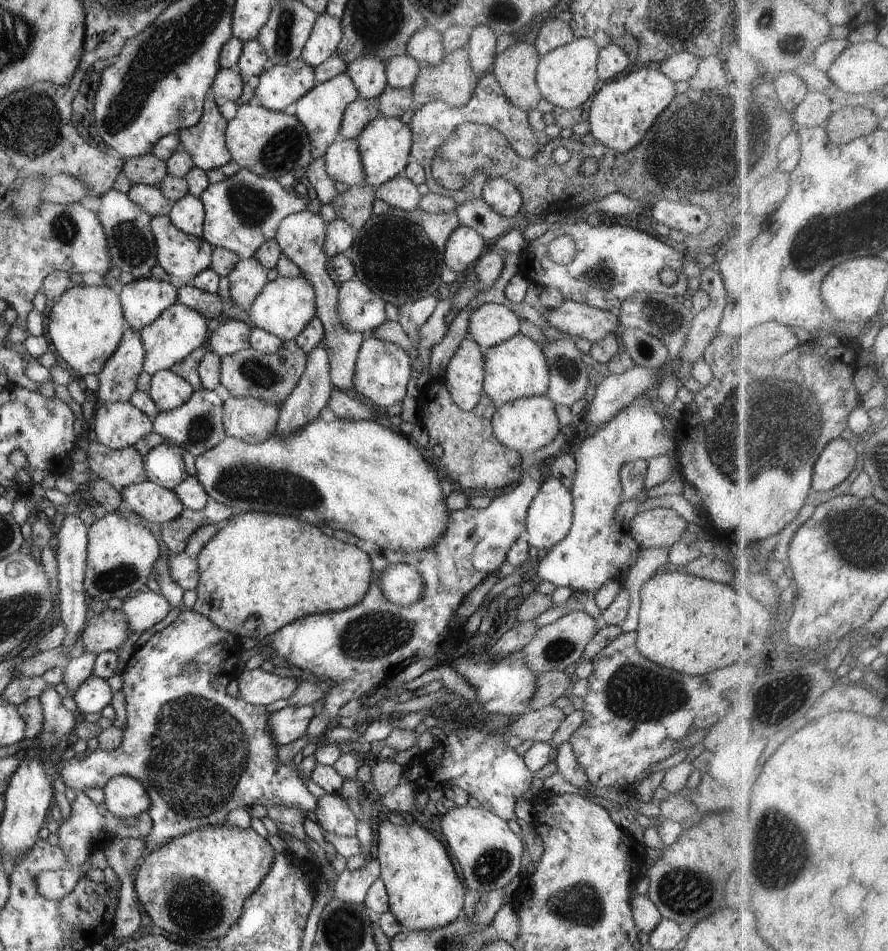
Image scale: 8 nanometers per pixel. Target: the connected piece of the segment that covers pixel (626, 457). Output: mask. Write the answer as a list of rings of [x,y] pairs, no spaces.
[[[656,387],[648,393],[643,393],[646,397],[636,397],[625,409],[622,409],[613,419],[610,419],[602,428],[598,430],[592,438],[584,439],[576,450],[575,461],[577,462],[576,474],[571,495],[573,496],[573,521],[568,534],[555,544],[542,558],[536,572],[543,580],[555,584],[557,587],[570,587],[573,591],[586,591],[596,593],[598,588],[606,584],[609,580],[619,580],[622,582],[628,574],[631,566],[635,564],[639,557],[640,548],[665,548],[668,549],[682,540],[682,534],[686,530],[688,522],[678,515],[674,509],[655,506],[650,510],[636,513],[628,525],[616,524],[612,520],[616,506],[622,503],[622,480],[625,476],[628,465],[633,465],[639,457],[651,458],[658,455],[668,455],[675,457],[675,437],[673,437],[666,427],[664,427],[663,416],[660,416],[653,408],[653,400],[656,395]]]

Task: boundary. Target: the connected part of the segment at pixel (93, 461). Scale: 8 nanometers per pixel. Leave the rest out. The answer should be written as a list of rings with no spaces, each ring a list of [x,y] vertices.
[[[92,440],[83,445],[83,448],[91,471],[116,490],[149,480],[143,465],[143,456],[134,447],[111,449]]]

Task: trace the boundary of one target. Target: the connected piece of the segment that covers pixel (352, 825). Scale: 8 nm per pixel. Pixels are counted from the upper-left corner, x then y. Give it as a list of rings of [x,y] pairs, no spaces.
[[[326,793],[320,797],[317,800],[317,808],[313,810],[311,817],[316,820],[324,832],[339,837],[356,835],[357,816],[341,793]]]

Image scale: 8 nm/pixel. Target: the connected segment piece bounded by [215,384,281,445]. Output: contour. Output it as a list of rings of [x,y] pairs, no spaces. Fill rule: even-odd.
[[[222,384],[215,390],[223,398],[222,420],[226,437],[257,445],[275,434],[280,403],[256,397],[235,397]]]

